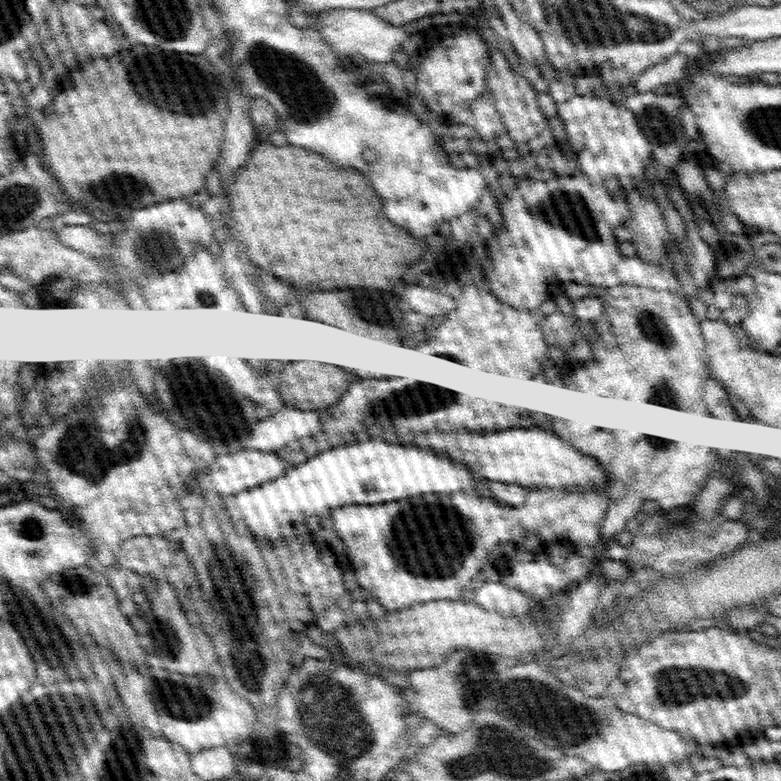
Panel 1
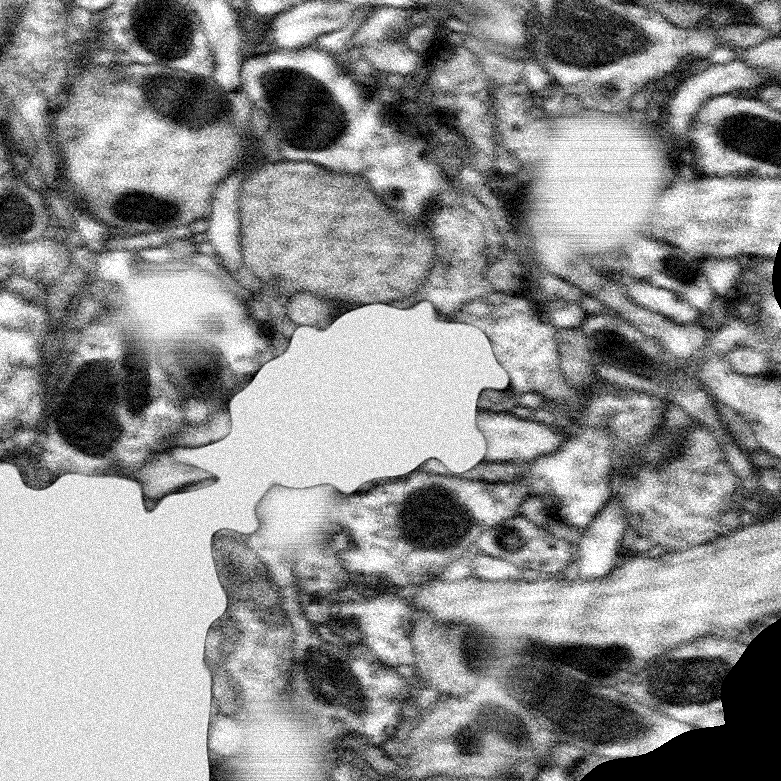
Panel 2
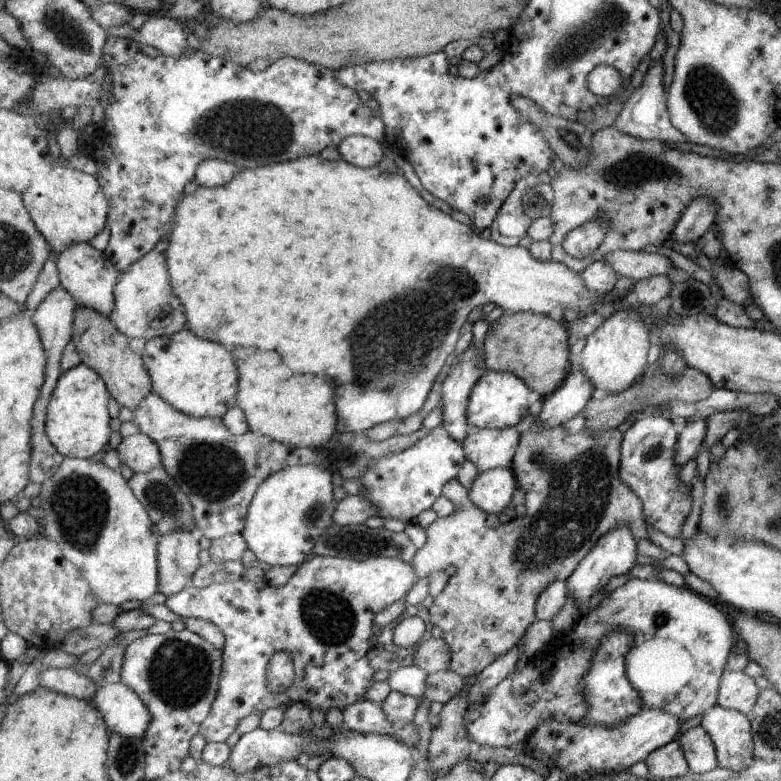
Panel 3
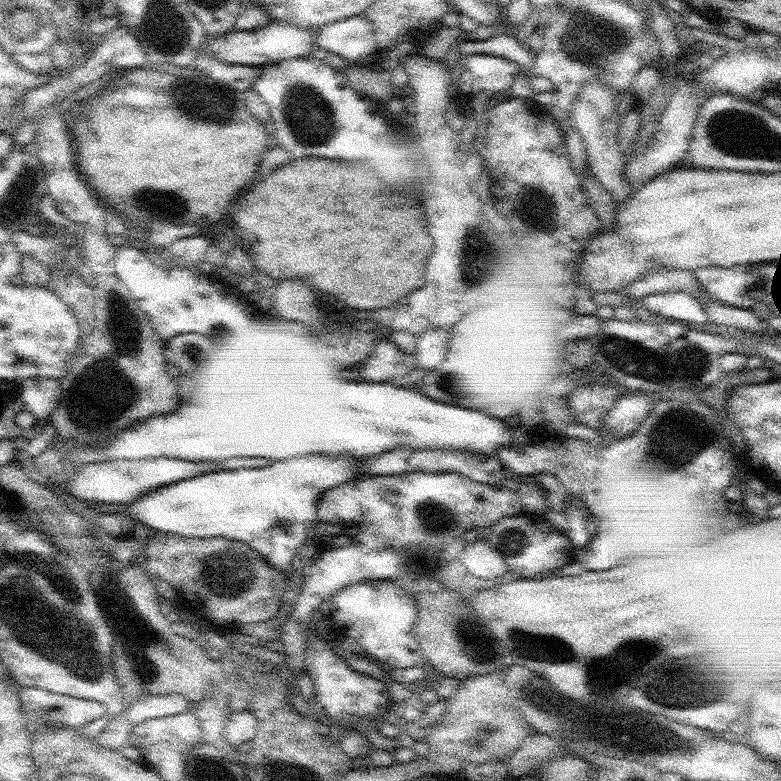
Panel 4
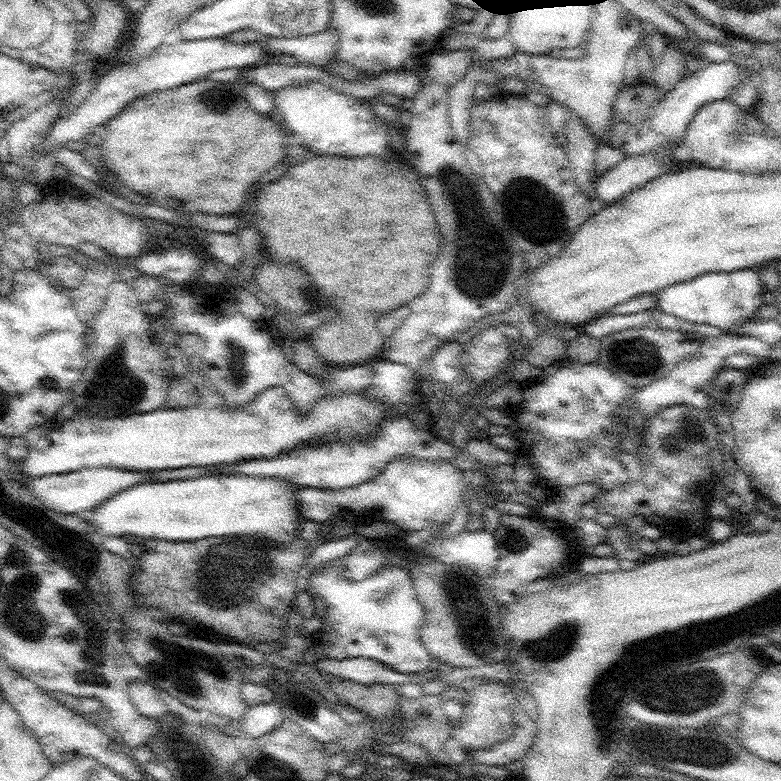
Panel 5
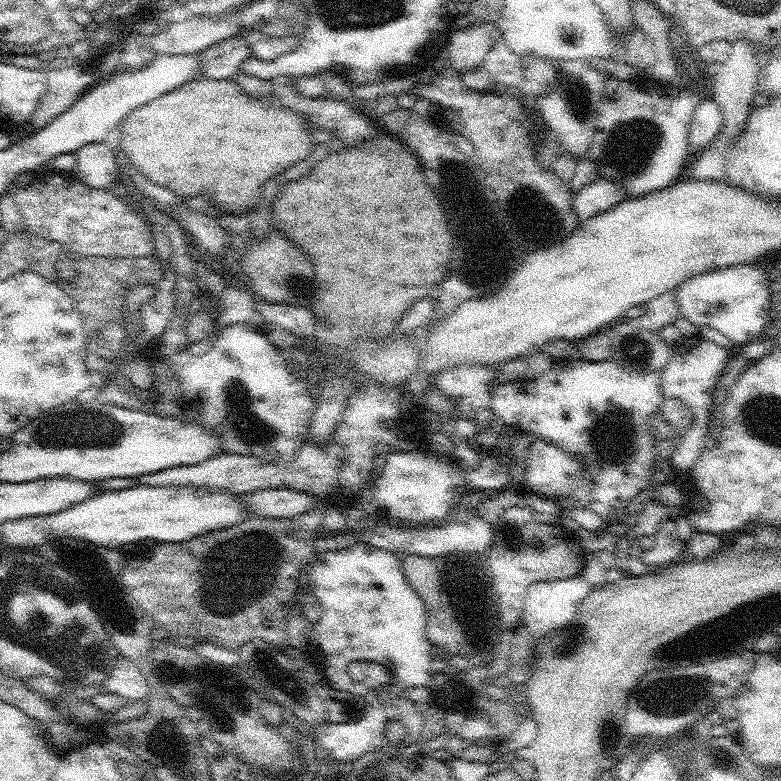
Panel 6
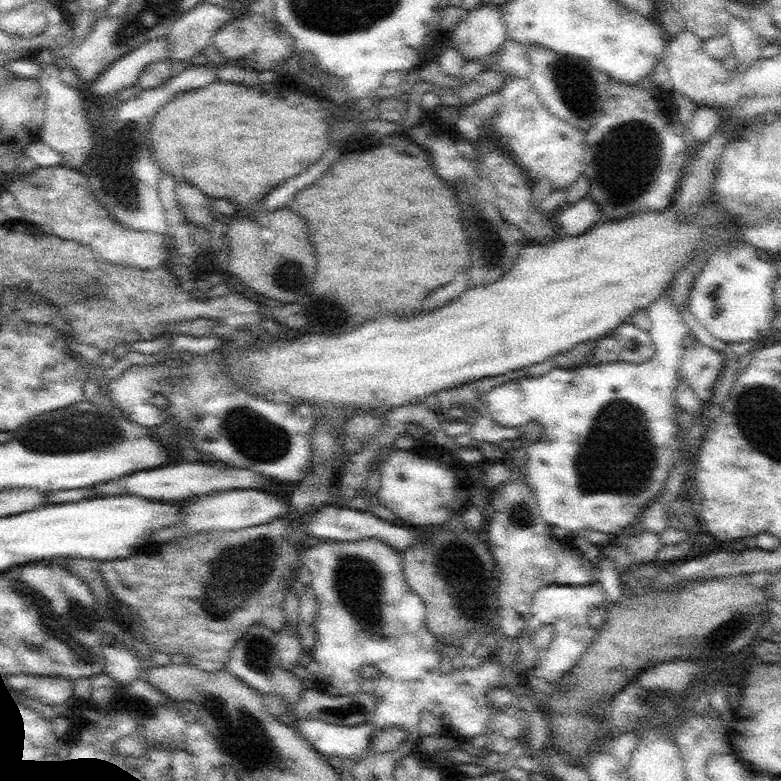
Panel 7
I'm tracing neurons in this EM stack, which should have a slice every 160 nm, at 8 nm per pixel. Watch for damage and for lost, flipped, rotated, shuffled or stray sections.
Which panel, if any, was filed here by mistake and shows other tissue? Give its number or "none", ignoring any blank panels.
3

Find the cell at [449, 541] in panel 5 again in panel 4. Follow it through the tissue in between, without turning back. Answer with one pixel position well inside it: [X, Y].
[479, 558]

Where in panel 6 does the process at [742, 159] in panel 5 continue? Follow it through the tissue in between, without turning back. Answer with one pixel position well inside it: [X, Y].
[707, 123]

